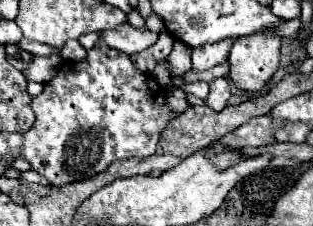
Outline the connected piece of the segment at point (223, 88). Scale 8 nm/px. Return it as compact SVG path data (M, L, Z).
M217 77L217 79L213 79L209 85L211 85L211 91L209 91L209 97L207 97L205 103L207 103L211 109L221 111L221 109L225 107L225 103L227 103L229 95L231 95L231 83L229 83L227 77Z

